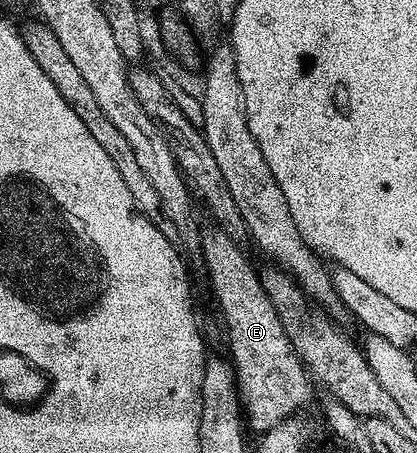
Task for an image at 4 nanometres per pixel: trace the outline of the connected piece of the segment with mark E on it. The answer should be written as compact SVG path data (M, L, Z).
M217 226L203 227L200 239L201 263L206 264L214 300L226 323L226 336L230 339L228 356L234 365L245 419L258 434L277 429L290 416L289 412L309 402L311 377L294 352L276 314L276 306L272 306L264 286L258 281L258 272L250 265L246 252Z

